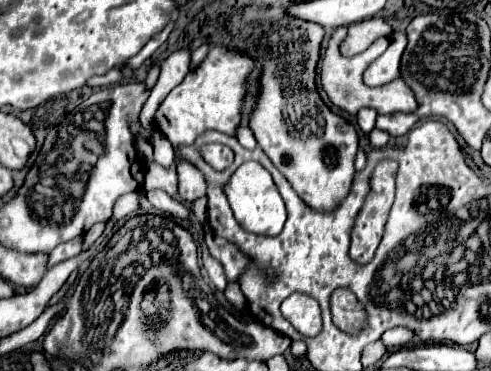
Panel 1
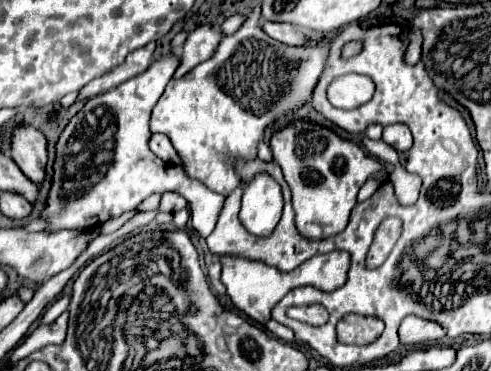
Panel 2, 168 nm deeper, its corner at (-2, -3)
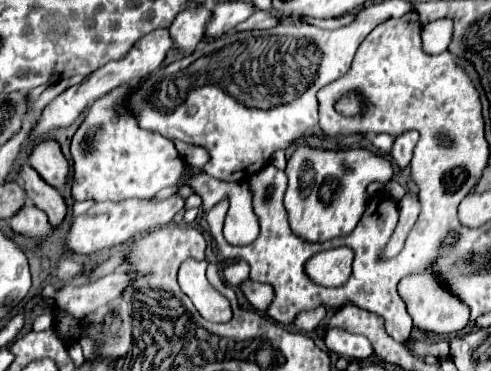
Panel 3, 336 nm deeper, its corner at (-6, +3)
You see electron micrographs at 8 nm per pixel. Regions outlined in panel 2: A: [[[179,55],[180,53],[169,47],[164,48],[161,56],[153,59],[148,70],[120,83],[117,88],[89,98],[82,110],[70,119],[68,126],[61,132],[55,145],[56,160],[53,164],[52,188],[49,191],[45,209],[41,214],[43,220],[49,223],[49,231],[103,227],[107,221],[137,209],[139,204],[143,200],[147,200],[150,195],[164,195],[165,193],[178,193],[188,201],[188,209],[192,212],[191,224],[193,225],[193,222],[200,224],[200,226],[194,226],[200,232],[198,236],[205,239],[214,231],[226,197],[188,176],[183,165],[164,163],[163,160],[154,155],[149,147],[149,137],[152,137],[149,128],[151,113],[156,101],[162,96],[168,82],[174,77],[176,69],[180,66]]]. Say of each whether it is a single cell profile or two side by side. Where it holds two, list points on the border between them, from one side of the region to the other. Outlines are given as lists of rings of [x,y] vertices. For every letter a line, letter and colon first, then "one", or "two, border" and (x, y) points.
A: one

